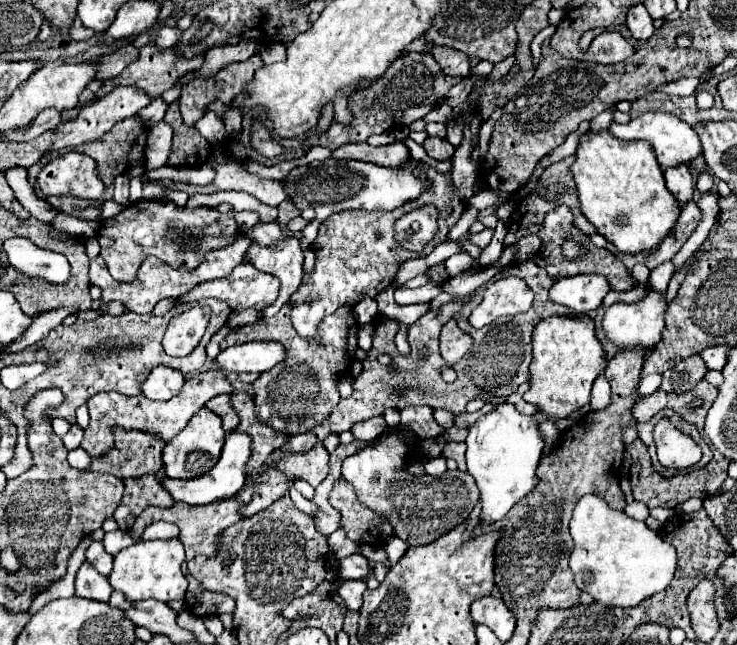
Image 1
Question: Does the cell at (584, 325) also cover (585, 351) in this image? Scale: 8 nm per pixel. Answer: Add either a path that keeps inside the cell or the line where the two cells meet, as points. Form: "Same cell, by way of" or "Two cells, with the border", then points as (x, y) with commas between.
Same cell, by way of (578, 339)

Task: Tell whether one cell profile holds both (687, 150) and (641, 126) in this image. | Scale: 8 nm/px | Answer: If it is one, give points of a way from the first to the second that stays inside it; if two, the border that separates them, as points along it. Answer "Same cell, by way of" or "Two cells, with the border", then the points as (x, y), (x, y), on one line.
Same cell, by way of (664, 138)

